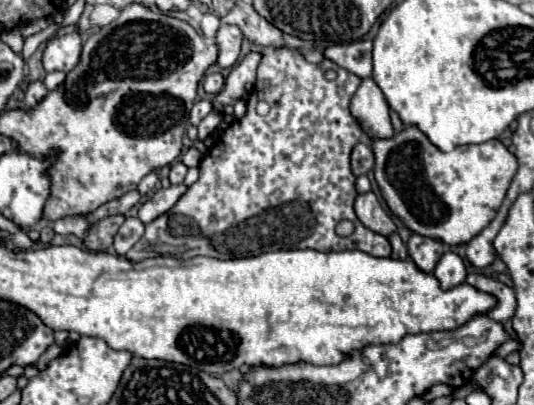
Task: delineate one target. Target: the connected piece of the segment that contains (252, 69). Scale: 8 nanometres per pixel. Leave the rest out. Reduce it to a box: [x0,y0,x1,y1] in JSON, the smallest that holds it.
[212,52,262,112]

